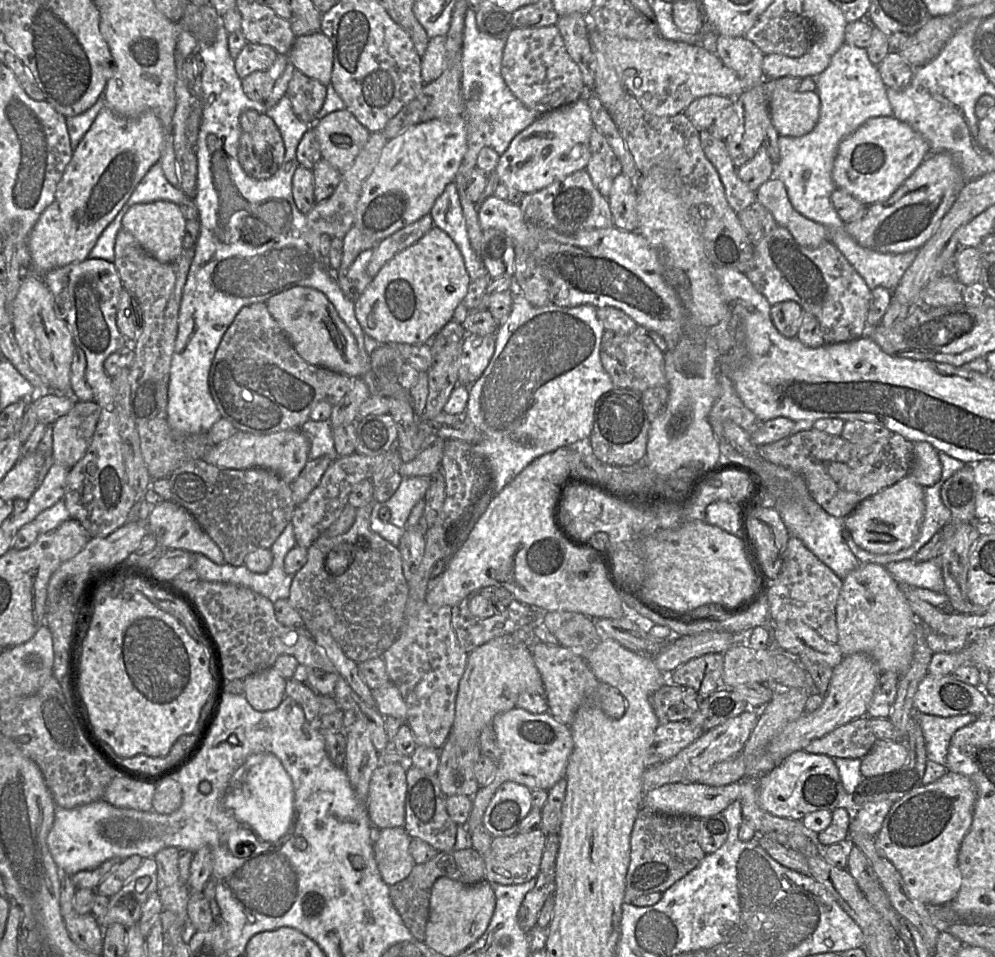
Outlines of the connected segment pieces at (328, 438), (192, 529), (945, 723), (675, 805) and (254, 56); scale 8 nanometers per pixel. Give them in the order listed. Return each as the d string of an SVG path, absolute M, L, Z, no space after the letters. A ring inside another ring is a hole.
M309 419L299 430L308 438L310 450L309 460L327 456L332 460L338 458L334 447L332 427L329 421L313 421Z
M163 501L152 506L146 522L158 544L167 549L182 549L193 554L203 554L217 564L226 564L218 545L184 507L173 501Z
M919 713L918 719L925 739L927 760L946 764L948 748L953 734L978 719L978 715L965 714L941 717Z
M742 782L723 786L709 786L702 783L671 783L648 792L642 799L642 808L668 815L685 815L704 818L722 813L735 800L741 801Z
M247 42L234 59L235 70L242 80L255 71L267 71L278 55L270 46Z

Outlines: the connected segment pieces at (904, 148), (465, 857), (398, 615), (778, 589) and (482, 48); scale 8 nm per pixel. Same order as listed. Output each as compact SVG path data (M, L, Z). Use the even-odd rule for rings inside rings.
M895 117L871 118L840 142L832 179L836 189L848 192L869 206L889 199L928 155L928 143L908 124Z
M473 848L438 852L430 861L414 865L411 873L404 880L389 886L389 897L392 905L406 928L418 941L425 941L431 891L436 880L441 877L447 877L465 885L483 882L486 880L484 859Z
M372 500L367 505L356 509L355 521L351 528L338 536L328 537L325 534L321 534L308 548L307 561L303 565L303 567L293 576L293 580L290 586L290 593L288 600L290 604L296 609L296 611L301 615L302 621L304 623L304 627L311 634L317 634L319 632L328 632L332 635L332 637L336 640L342 651L345 655L356 663L361 663L368 659L372 659L375 657L380 657L382 654L392 645L394 640L397 638L403 623L404 623L404 612L406 607L406 602L408 598L409 588L408 582L403 575L403 567L402 567L402 557L399 549L392 545L390 542L386 541L379 534L375 533L371 529L370 525L370 515L373 508L373 505L376 501ZM339 545L347 545L352 553L352 562L349 565L348 569L341 575L332 575L329 574L325 569L325 561L328 553L333 550L335 547Z
M790 536L782 569L777 578L768 581L763 597L766 595L769 603L770 620L773 624L790 620L800 620L813 628L827 642L836 644L838 629L836 624L836 604L842 588L843 580L797 537Z
M467 9L464 18L462 44L461 93L465 114L482 117L491 125L488 146L499 155L509 147L512 139L531 125L539 114L524 106L511 92L501 75L501 63L506 39L496 39L481 33L476 25L475 12Z

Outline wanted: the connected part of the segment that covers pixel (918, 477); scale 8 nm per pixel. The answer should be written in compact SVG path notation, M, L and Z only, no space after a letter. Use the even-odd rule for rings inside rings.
M928 442L914 443L914 462L908 476L923 487L935 484L941 477L942 465L939 452Z

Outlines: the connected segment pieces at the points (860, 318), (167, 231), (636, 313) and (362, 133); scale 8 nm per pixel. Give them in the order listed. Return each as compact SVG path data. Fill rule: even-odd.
M776 225L769 234L753 244L752 267L745 274L770 305L792 300L797 302L802 310L812 313L820 324L825 343L847 342L865 336L871 290L862 276L829 240L817 248L803 247L786 228Z
M169 201L135 204L122 220L122 228L133 235L141 247L162 263L174 263L183 252L183 236L186 219L180 206Z
M494 195L479 204L477 213L482 230L500 229L512 239L514 251L516 246L521 246L534 256L550 284L552 304L561 307L590 304L596 308L618 308L637 325L660 334L667 348L680 339L684 318L682 304L662 274L657 251L637 231L624 231L611 226L562 234L528 222L519 204L509 203Z
M347 108L329 113L313 128L322 158L339 171L353 164L371 134Z

